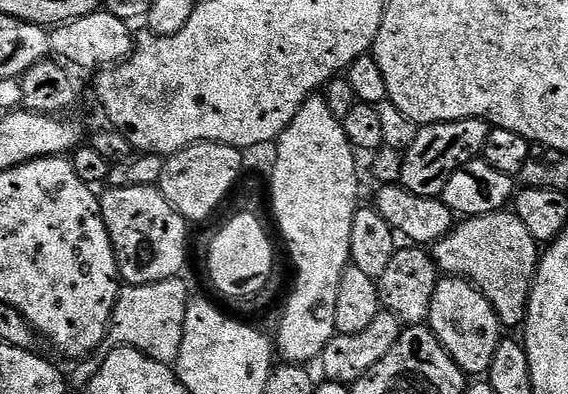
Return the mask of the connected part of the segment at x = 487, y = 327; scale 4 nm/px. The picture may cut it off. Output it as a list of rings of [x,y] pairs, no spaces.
[[[445,276],[437,283],[427,319],[428,329],[441,341],[443,349],[466,376],[485,376],[493,364],[497,345],[503,340],[501,319],[488,300],[472,282],[456,276]]]

